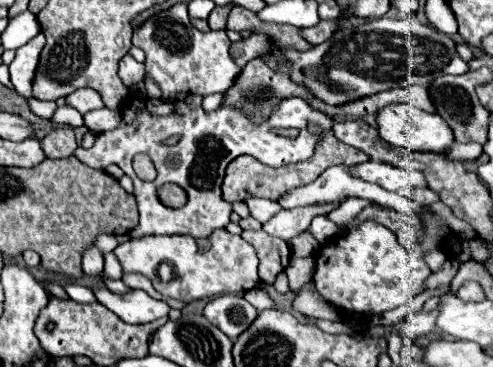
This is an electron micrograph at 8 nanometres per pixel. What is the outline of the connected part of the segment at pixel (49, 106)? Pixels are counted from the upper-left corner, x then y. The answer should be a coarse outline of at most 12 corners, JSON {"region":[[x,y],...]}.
{"region":[[30,99],[30,109],[40,117],[52,117],[56,101]]}

